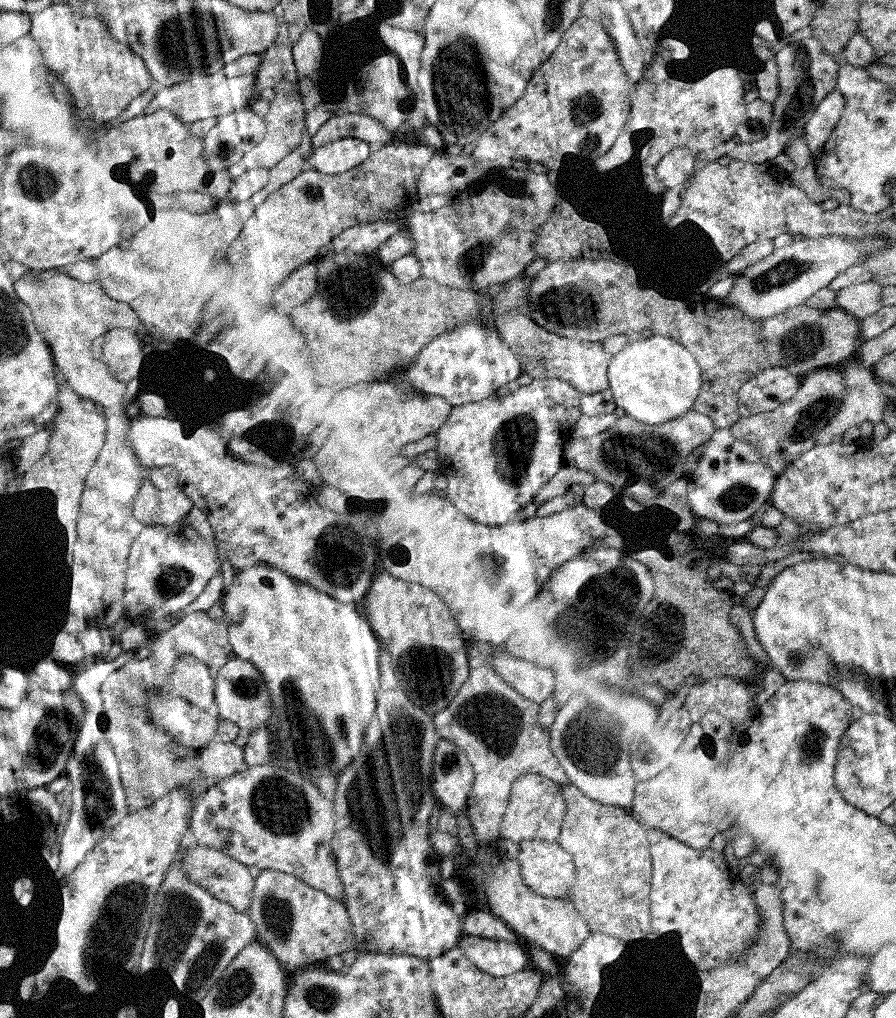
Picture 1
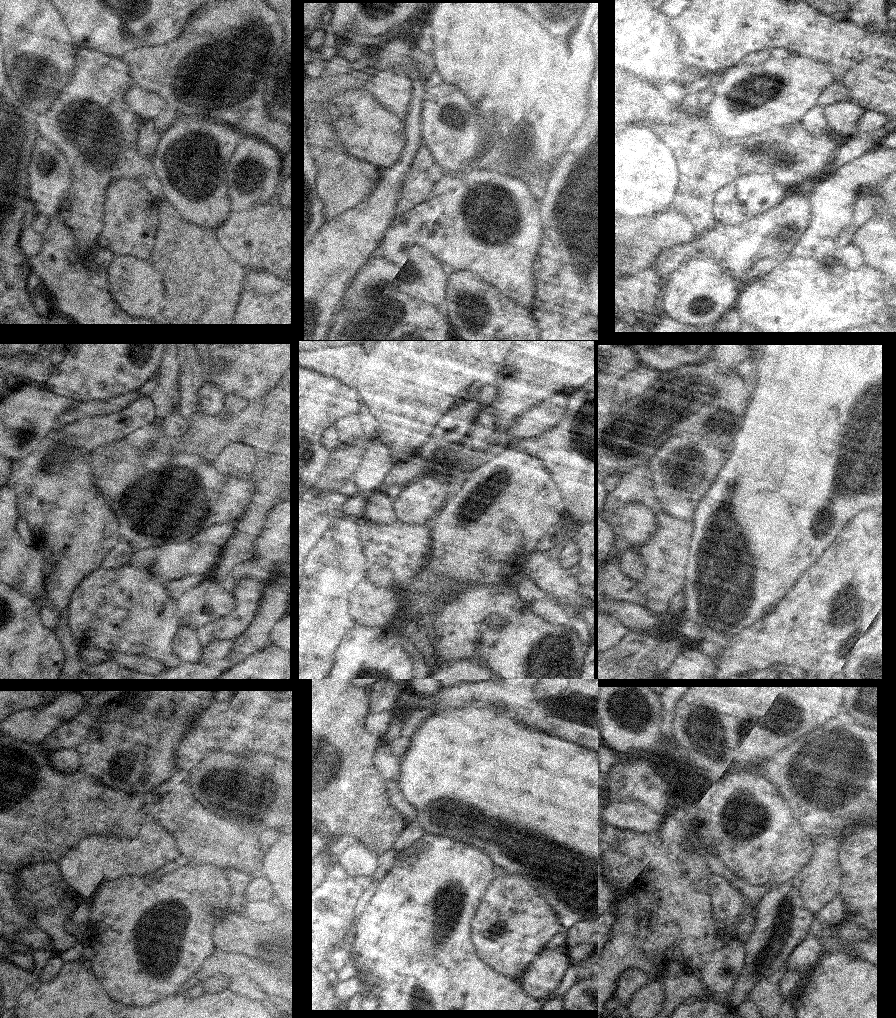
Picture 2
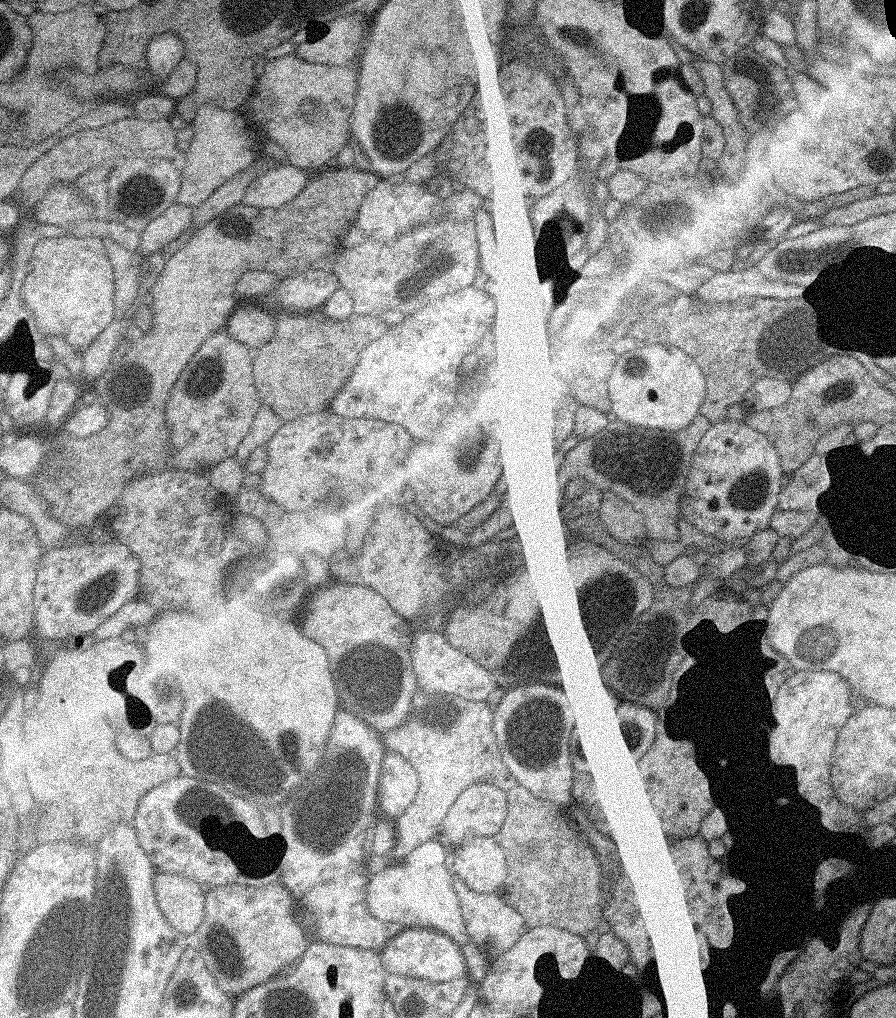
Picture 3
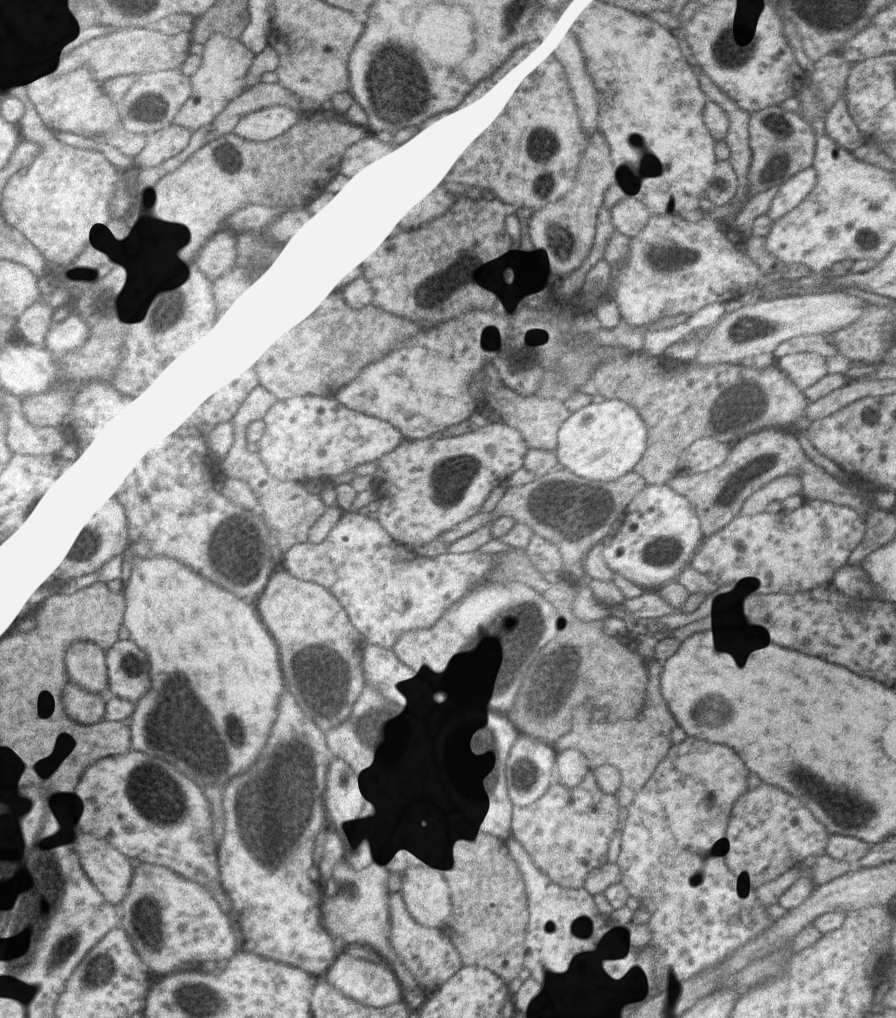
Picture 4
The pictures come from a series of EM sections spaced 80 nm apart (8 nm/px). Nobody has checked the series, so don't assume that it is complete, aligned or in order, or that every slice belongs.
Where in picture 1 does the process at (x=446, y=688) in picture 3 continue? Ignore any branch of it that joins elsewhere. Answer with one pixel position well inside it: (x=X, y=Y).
(x=536, y=684)

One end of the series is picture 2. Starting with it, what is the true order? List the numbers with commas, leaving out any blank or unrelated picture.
2, 1, 4, 3

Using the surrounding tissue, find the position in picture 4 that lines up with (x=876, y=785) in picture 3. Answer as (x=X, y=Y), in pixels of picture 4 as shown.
(x=763, y=863)

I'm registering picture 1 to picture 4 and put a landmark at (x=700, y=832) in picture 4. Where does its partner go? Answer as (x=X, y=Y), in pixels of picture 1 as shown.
(x=806, y=767)

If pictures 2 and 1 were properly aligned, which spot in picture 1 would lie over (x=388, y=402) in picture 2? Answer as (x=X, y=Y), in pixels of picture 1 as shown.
(x=154, y=305)

